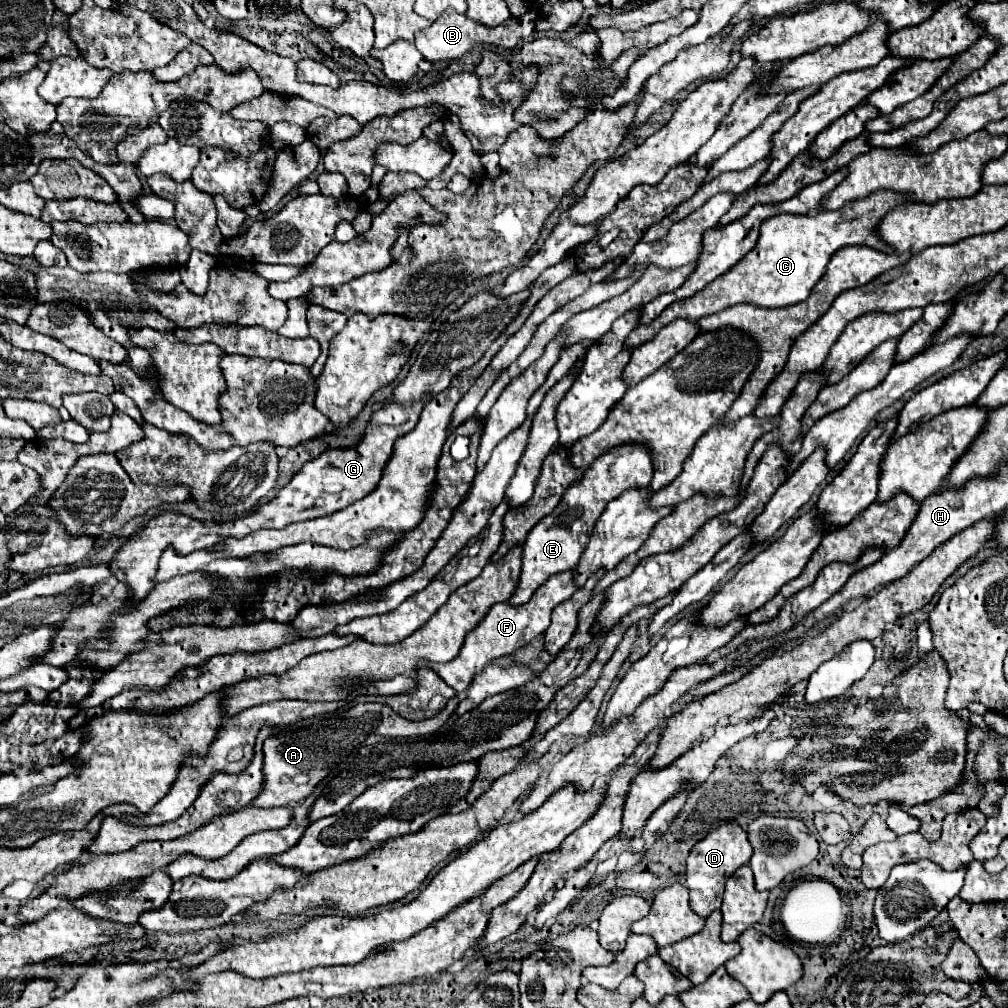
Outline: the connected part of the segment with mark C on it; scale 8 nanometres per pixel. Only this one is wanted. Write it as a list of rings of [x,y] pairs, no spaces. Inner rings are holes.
[[[874,193],[872,197],[860,199],[860,201],[850,201],[842,209],[836,211],[820,211],[816,215],[774,215],[772,219],[766,219],[760,225],[760,239],[756,247],[740,259],[736,267],[732,267],[728,273],[706,285],[702,291],[696,295],[674,301],[668,305],[652,325],[646,327],[636,327],[624,341],[624,349],[632,351],[634,347],[650,341],[656,337],[656,333],[666,327],[670,321],[676,319],[688,319],[688,321],[698,321],[700,317],[720,313],[728,307],[748,303],[754,307],[764,307],[764,309],[778,309],[778,307],[788,307],[796,305],[804,299],[810,297],[814,285],[820,281],[820,277],[826,271],[826,265],[834,251],[846,245],[866,245],[872,249],[878,249],[882,253],[892,253],[892,247],[882,243],[874,229],[880,223],[880,219],[894,209],[898,203],[902,203],[904,197],[898,193]]]

